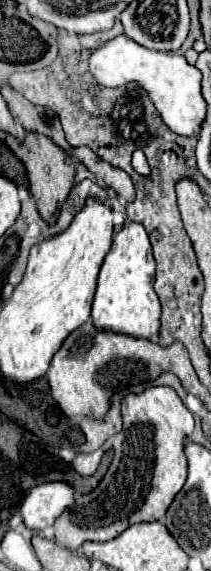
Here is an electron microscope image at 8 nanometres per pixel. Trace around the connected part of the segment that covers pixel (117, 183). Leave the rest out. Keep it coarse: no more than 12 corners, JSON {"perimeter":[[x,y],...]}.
{"perimeter":[[70,148],[96,178],[124,202],[136,198],[130,176],[90,148]]}

